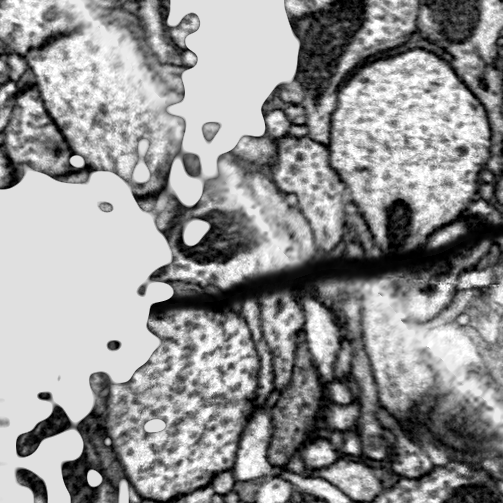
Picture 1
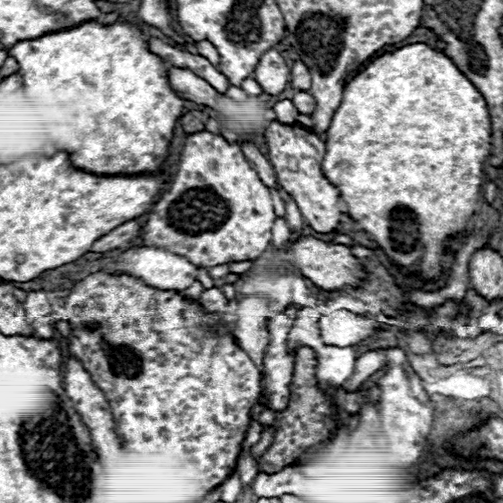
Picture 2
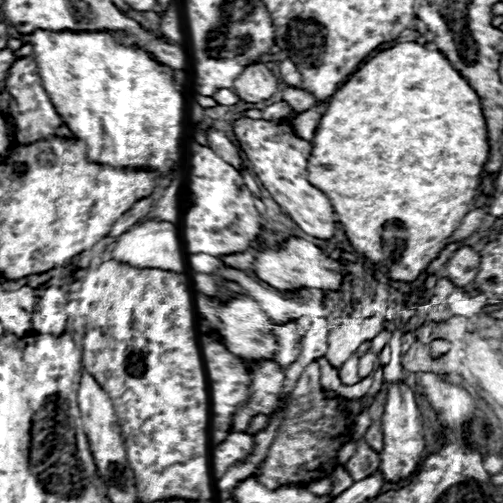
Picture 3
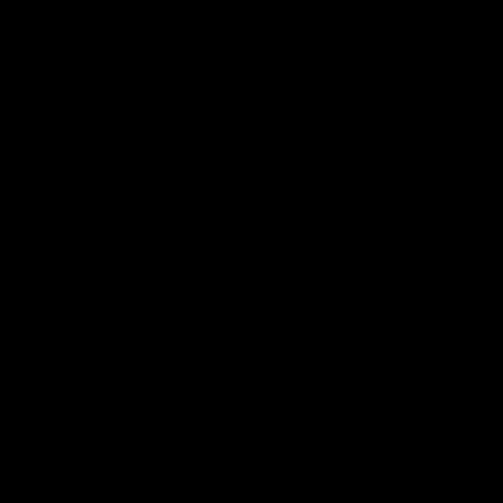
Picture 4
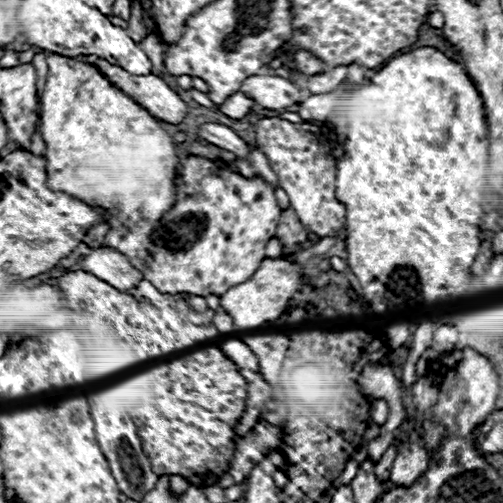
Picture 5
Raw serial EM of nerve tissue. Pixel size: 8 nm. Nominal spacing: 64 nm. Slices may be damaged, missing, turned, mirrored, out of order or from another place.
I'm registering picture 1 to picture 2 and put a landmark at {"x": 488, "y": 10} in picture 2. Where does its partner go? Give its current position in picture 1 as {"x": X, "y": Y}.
{"x": 487, "y": 21}

